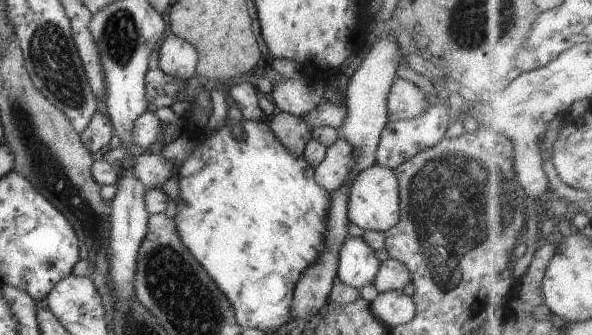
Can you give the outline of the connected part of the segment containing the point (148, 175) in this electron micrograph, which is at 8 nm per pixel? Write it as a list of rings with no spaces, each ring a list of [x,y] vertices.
[[[141,153],[133,157],[131,175],[139,179],[146,190],[152,187],[161,189],[161,185],[173,175],[173,165],[169,160],[161,159],[158,153]]]

